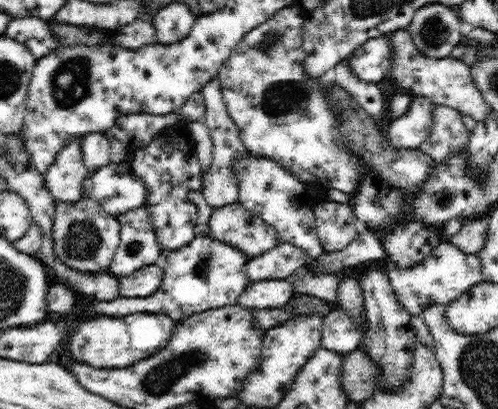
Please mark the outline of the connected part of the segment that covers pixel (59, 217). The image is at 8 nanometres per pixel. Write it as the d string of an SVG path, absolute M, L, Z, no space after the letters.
M90 196L74 202L56 201L54 210L51 237L56 258L80 272L107 272L119 245L120 227L117 217L107 213Z

